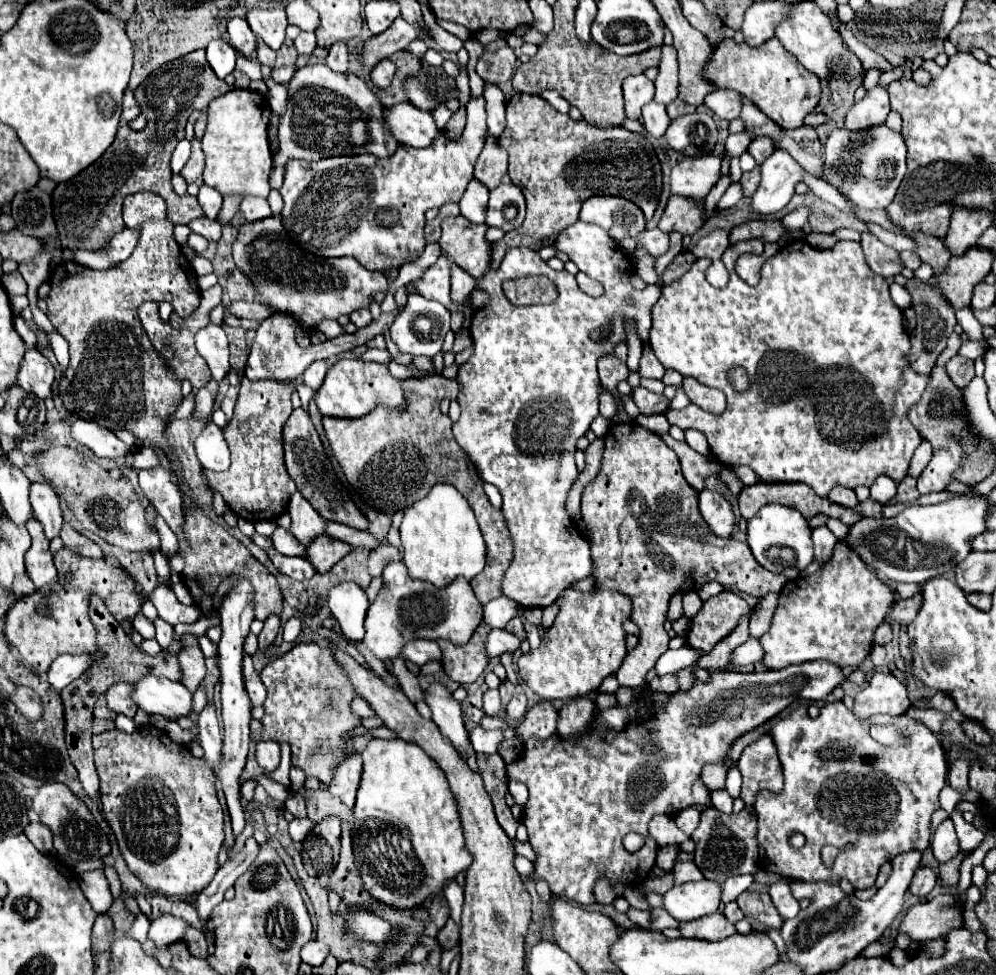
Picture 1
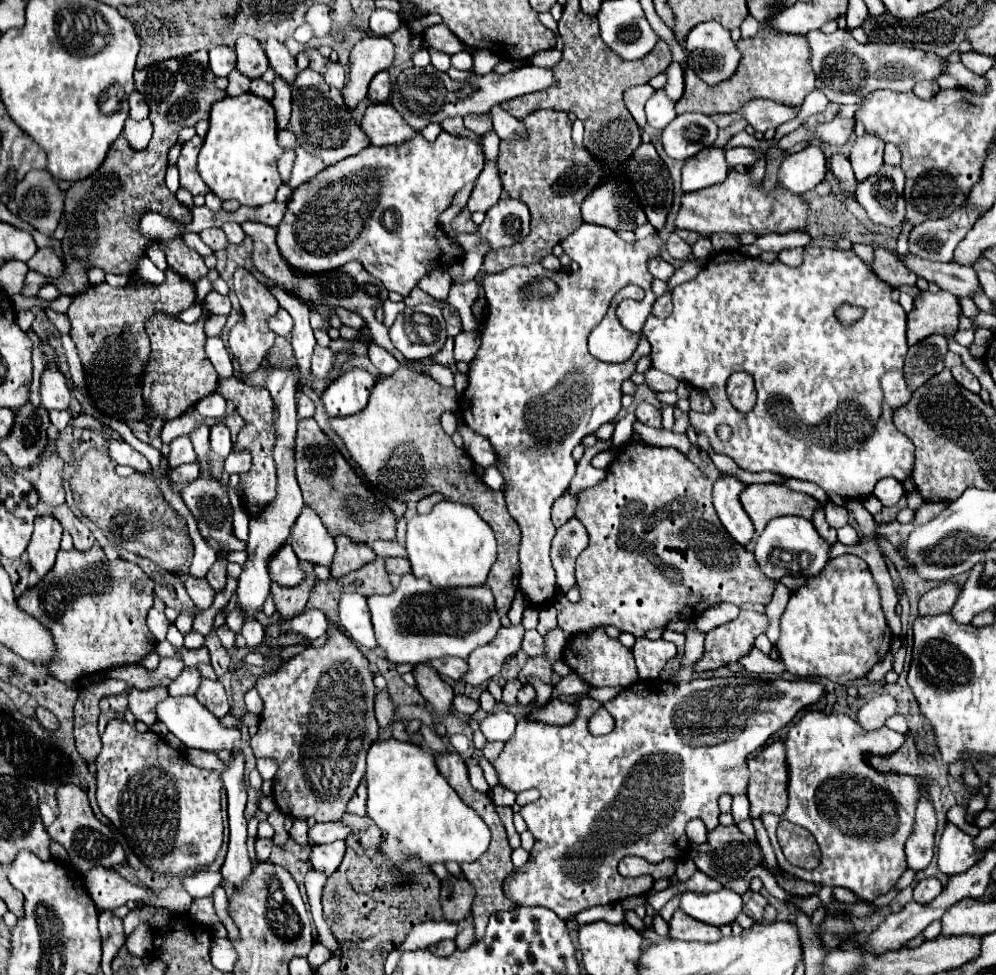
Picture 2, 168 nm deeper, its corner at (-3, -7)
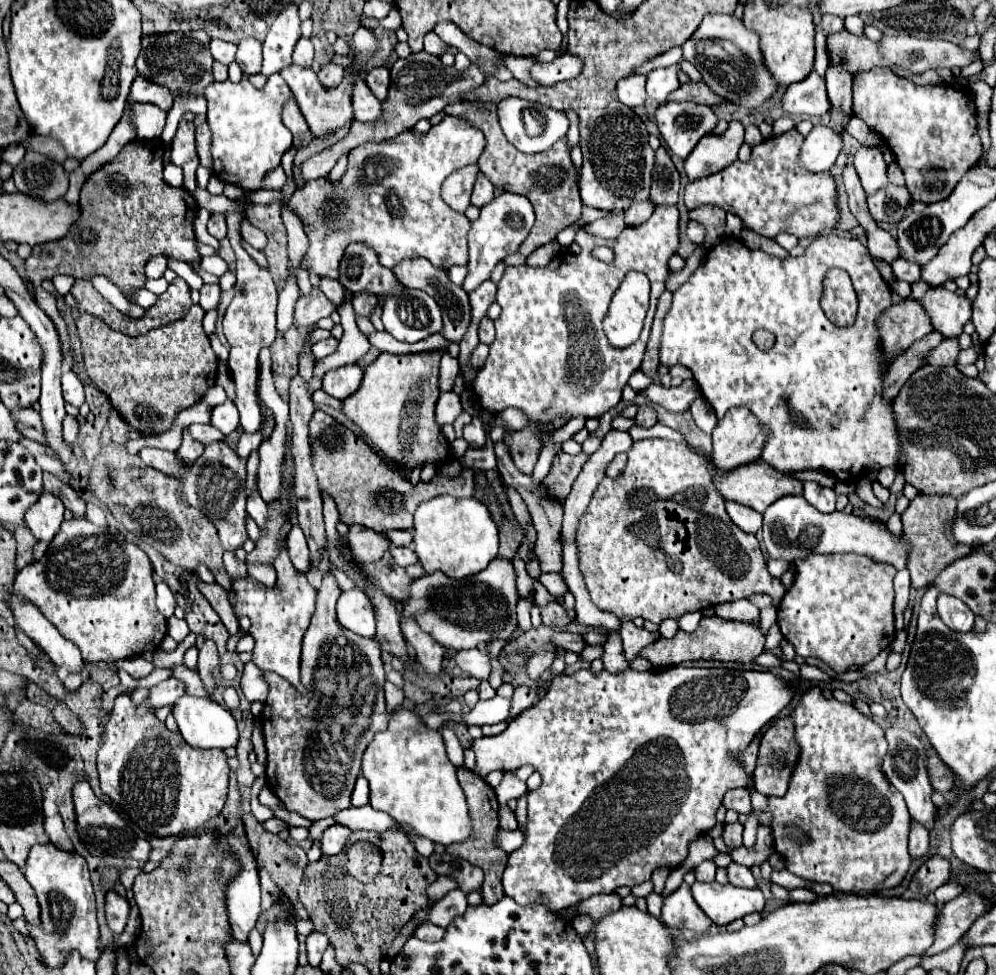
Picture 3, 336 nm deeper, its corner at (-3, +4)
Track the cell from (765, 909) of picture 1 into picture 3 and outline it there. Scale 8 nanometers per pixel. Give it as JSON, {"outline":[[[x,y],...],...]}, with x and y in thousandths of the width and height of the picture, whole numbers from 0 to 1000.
{"outline":[[[735,885],[731,889],[731,904],[739,910],[749,910],[749,912],[757,912],[759,910],[759,904],[755,899],[755,893],[747,887],[741,887],[741,885]]]}

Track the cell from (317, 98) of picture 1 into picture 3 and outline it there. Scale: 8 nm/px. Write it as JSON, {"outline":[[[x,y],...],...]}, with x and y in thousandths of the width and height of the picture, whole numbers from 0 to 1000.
{"outline":[[[301,40],[297,50],[295,50],[295,58],[293,58],[293,65],[295,67],[301,67],[301,69],[313,69],[313,63],[315,63],[315,48],[313,48],[313,42],[311,40]]]}

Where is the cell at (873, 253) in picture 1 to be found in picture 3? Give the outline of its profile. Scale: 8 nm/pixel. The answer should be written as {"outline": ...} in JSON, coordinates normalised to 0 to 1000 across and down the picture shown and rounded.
{"outline":[[[906,264],[896,270],[896,276],[898,276],[900,286],[906,286],[910,290],[918,290],[918,288],[924,286],[924,272],[916,270],[916,268],[910,268]]]}

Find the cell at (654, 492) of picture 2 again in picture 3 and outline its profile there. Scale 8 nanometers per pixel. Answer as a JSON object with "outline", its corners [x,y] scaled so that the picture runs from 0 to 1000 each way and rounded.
{"outline":[[[647,450],[641,452],[633,458],[631,463],[631,475],[629,481],[618,489],[618,491],[604,491],[602,497],[598,499],[594,514],[588,522],[588,526],[582,530],[580,543],[578,543],[578,559],[580,559],[580,577],[582,577],[582,588],[586,592],[588,604],[592,608],[594,618],[610,629],[616,629],[622,637],[635,637],[639,633],[651,635],[655,639],[663,639],[671,633],[681,635],[687,629],[695,629],[695,627],[705,627],[711,623],[717,623],[721,618],[731,618],[731,616],[739,616],[739,614],[747,614],[753,612],[757,608],[769,608],[775,614],[785,614],[785,610],[789,608],[787,600],[783,598],[783,594],[775,592],[769,584],[769,573],[761,561],[761,555],[757,549],[747,547],[745,543],[741,543],[729,522],[727,522],[727,510],[723,508],[723,504],[719,502],[713,481],[711,481],[711,471],[693,463],[693,458],[689,458],[689,454],[679,454],[679,452],[671,452],[671,450]]]}

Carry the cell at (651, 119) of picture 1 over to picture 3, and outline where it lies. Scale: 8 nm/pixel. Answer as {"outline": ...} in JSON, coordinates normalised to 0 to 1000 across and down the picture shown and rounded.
{"outline":[[[681,67],[677,69],[669,69],[669,71],[657,71],[651,77],[651,85],[649,85],[649,95],[653,102],[657,102],[659,106],[669,106],[671,97],[681,91]]]}

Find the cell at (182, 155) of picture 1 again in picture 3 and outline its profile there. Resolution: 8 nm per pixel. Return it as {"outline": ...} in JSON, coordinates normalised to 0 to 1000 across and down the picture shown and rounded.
{"outline":[[[169,167],[165,171],[165,186],[173,192],[183,192],[183,173],[179,173],[175,167]]]}

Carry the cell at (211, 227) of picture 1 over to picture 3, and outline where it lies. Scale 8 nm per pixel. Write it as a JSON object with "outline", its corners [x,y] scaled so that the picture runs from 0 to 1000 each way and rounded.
{"outline":[[[213,221],[209,227],[209,239],[217,243],[219,247],[227,243],[227,223],[225,221]]]}

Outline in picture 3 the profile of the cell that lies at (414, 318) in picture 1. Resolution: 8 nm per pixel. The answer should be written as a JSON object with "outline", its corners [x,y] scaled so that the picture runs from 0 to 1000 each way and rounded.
{"outline":[[[404,296],[404,301],[396,301],[388,305],[384,331],[394,346],[398,346],[400,350],[408,350],[408,352],[418,352],[444,339],[444,323],[442,323],[440,311],[422,296]]]}

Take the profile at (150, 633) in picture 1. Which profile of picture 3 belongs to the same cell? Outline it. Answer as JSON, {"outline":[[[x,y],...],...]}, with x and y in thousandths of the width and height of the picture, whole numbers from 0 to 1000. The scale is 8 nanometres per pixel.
{"outline":[[[159,596],[157,598],[157,623],[159,627],[171,635],[175,631],[175,625],[177,625],[177,614],[175,614],[175,608],[169,604],[169,600],[165,596]]]}

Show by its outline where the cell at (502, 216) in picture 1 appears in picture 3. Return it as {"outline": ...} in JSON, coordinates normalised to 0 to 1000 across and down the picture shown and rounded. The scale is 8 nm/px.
{"outline":[[[502,198],[492,208],[484,212],[484,218],[470,237],[470,253],[472,253],[472,268],[470,268],[470,282],[464,290],[466,298],[476,298],[484,288],[488,288],[498,270],[502,270],[508,262],[518,259],[522,249],[530,243],[536,231],[536,214],[534,208],[518,198]]]}

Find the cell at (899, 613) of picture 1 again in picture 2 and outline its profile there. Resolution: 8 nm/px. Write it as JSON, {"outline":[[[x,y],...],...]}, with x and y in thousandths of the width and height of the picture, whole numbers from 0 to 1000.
{"outline":[[[948,597],[932,605],[922,619],[924,632],[954,628],[954,624],[958,622],[958,615],[962,615],[962,607],[966,607],[966,599],[958,599],[958,597]]]}

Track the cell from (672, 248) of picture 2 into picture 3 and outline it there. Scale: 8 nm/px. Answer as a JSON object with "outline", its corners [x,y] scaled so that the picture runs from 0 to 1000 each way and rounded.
{"outline":[[[691,227],[691,231],[689,231],[689,243],[695,249],[705,251],[705,247],[707,247],[707,233],[703,229],[699,229],[699,227]]]}

